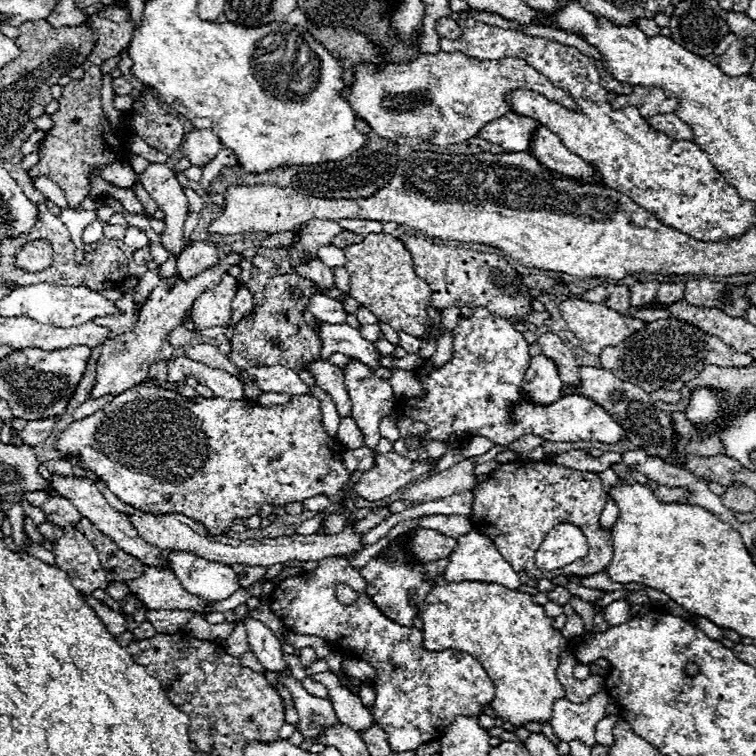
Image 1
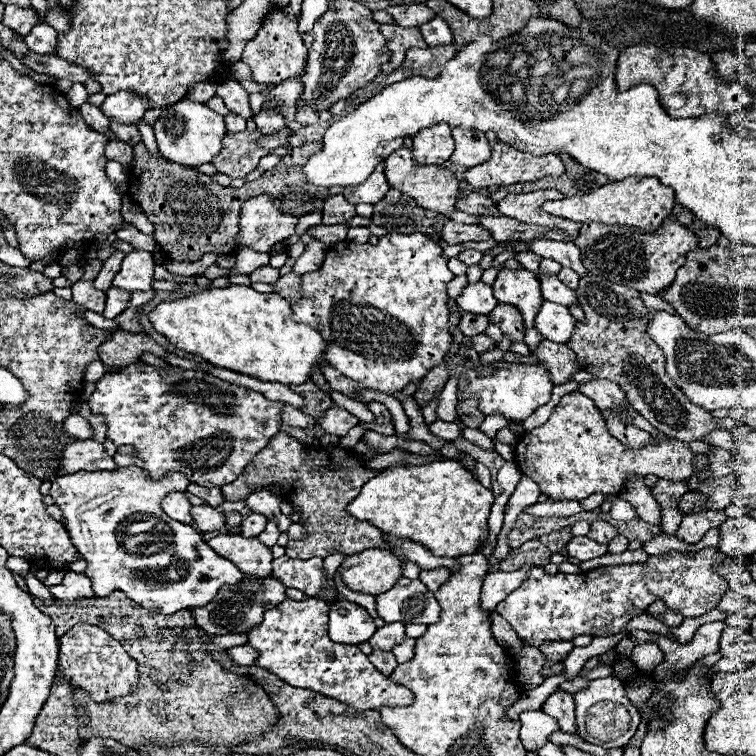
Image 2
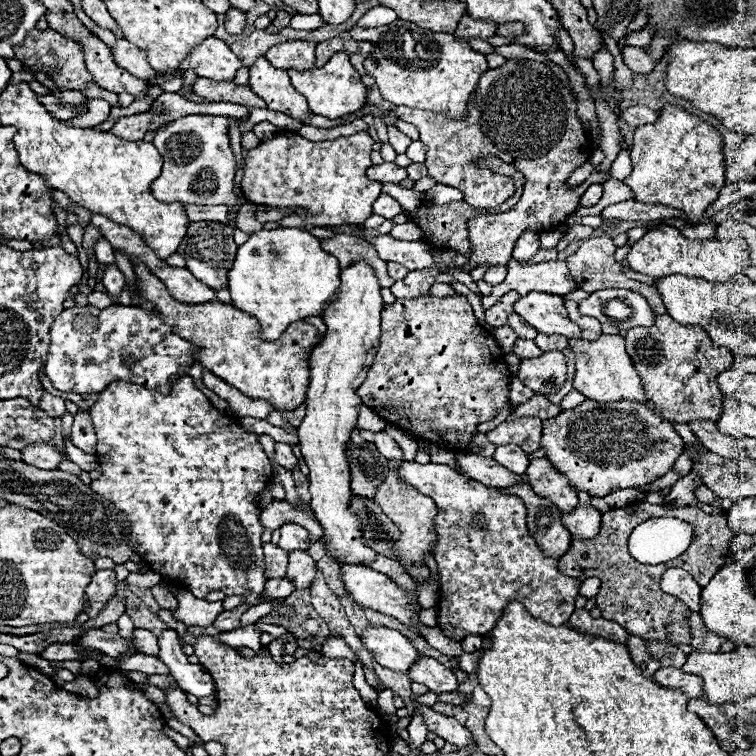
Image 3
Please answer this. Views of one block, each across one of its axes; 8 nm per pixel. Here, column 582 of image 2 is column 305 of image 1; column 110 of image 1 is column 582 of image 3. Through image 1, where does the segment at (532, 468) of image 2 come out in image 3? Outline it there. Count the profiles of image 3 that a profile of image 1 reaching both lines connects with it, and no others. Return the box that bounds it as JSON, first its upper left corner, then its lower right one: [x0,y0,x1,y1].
[540,400,684,498]

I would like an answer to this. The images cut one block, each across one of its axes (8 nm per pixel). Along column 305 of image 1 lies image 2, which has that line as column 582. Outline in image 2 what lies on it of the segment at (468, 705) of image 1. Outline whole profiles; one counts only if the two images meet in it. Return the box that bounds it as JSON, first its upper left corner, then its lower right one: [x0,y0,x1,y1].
[496,548,728,648]

